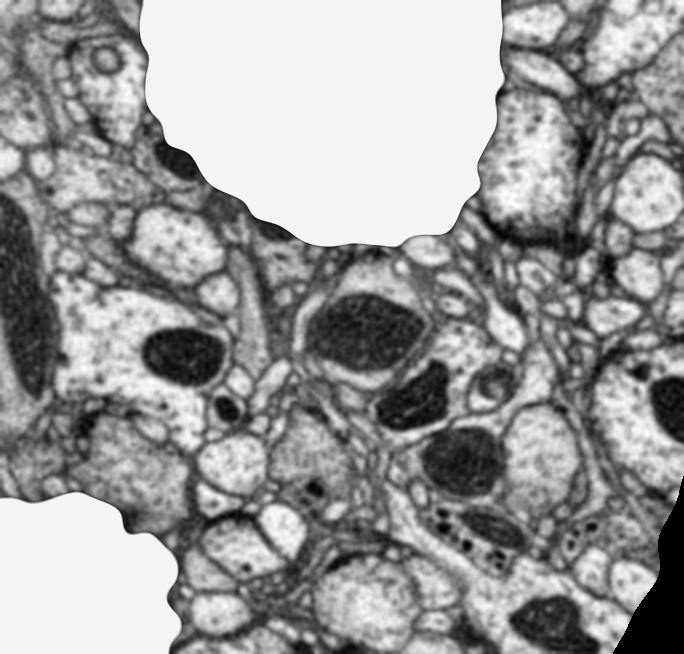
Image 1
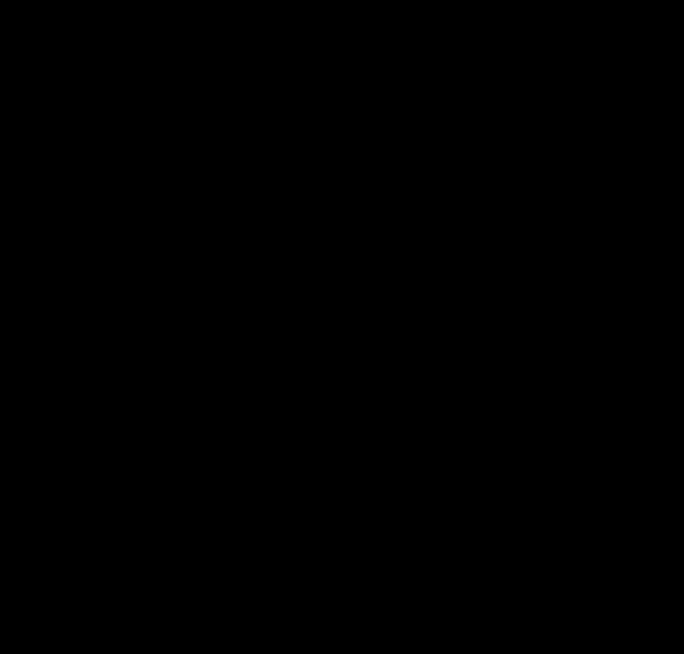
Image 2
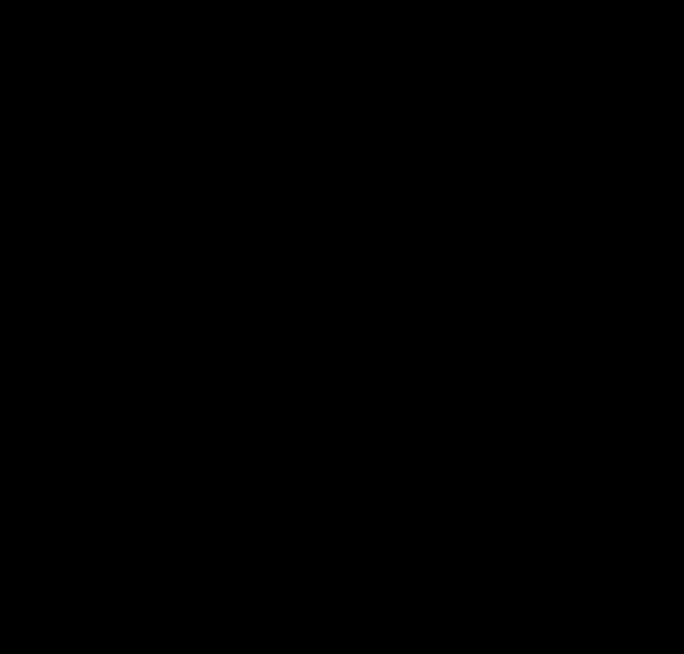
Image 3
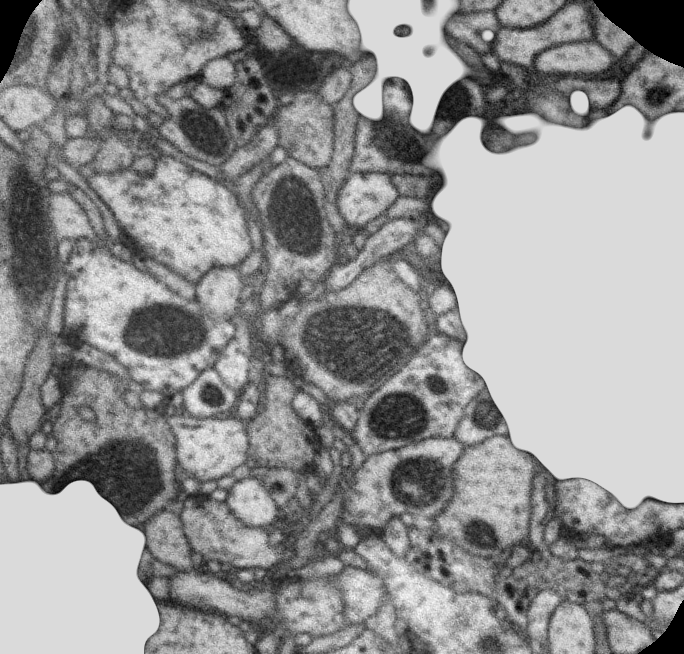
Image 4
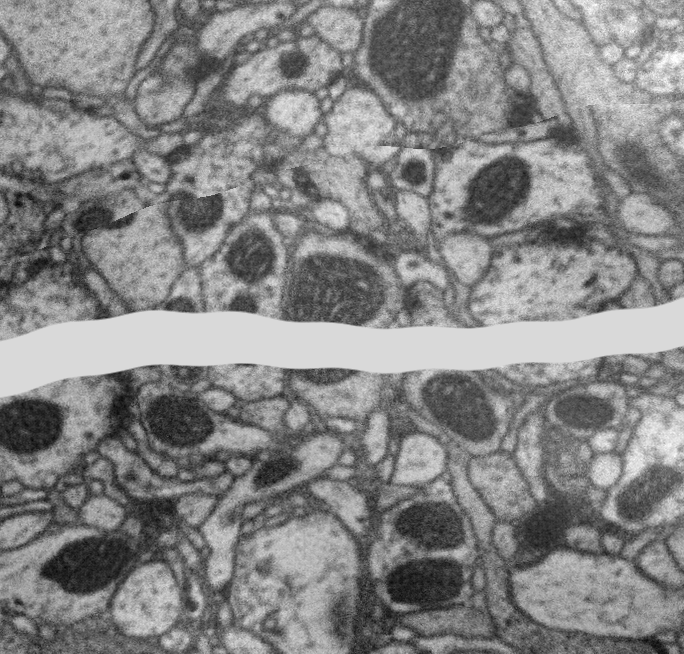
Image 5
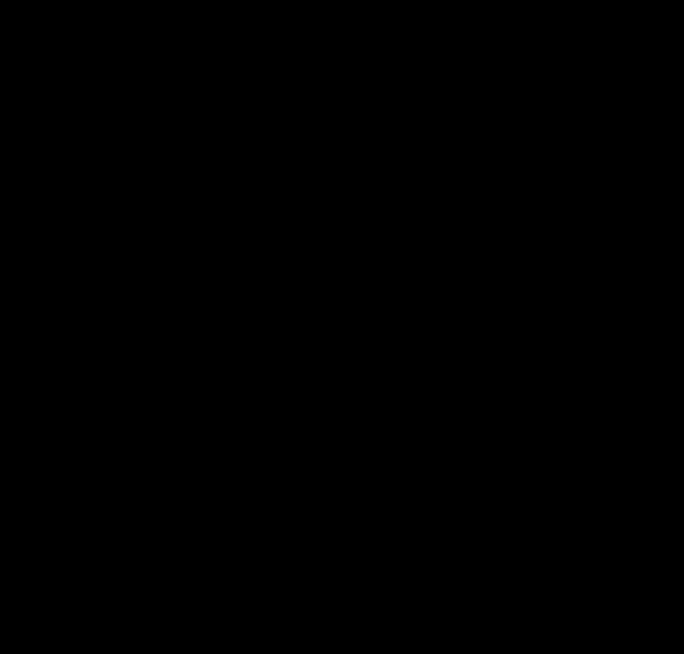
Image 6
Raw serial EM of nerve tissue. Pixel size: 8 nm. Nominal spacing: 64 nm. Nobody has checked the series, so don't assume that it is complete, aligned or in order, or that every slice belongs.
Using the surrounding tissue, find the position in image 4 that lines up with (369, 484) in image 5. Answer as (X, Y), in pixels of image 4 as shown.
(417, 207)

